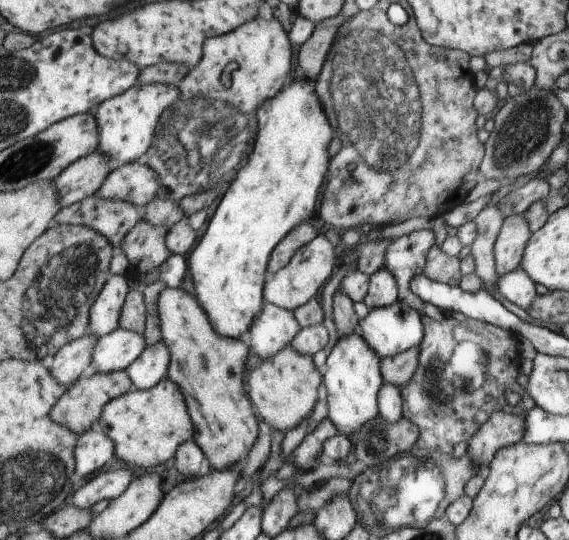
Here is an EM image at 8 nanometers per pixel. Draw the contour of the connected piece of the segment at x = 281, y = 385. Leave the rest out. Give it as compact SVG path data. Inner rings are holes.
M288 344L280 352L277 352L272 358L266 358L258 362L258 364L250 371L248 376L248 384L250 384L250 400L254 402L254 408L258 408L258 416L262 416L264 423L273 430L289 431L296 428L314 408L316 398L318 398L318 386L322 382L320 372L314 368L310 354L302 354L296 352L296 348L292 348L292 344Z

